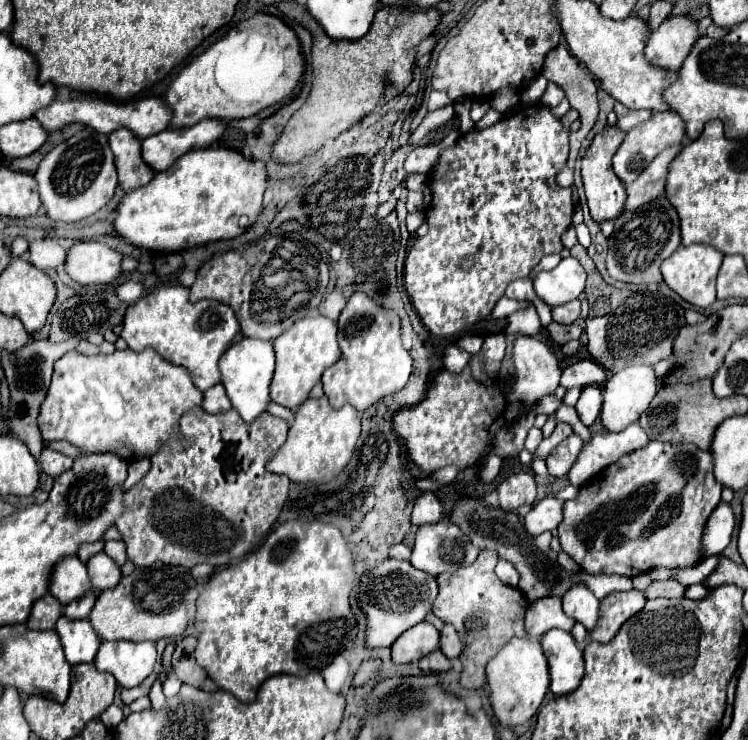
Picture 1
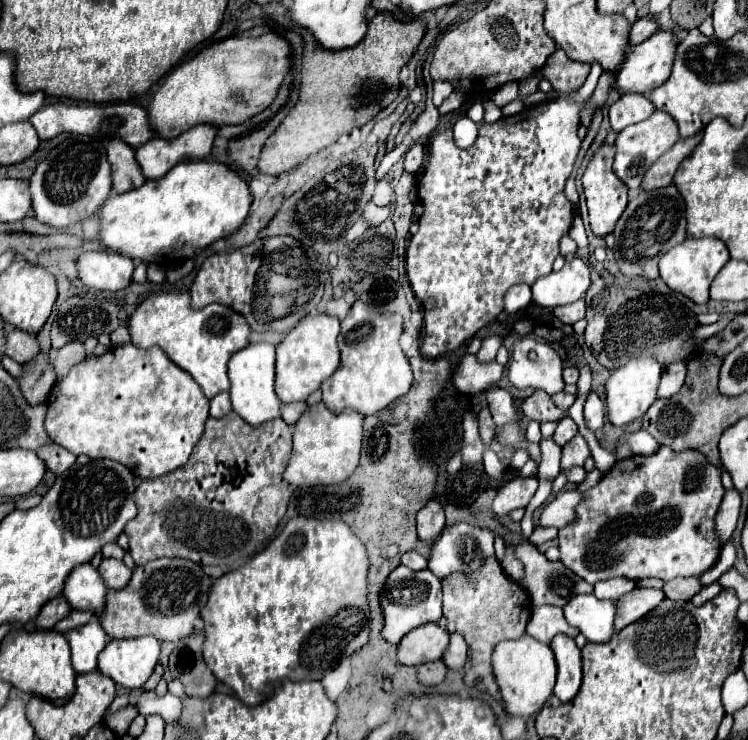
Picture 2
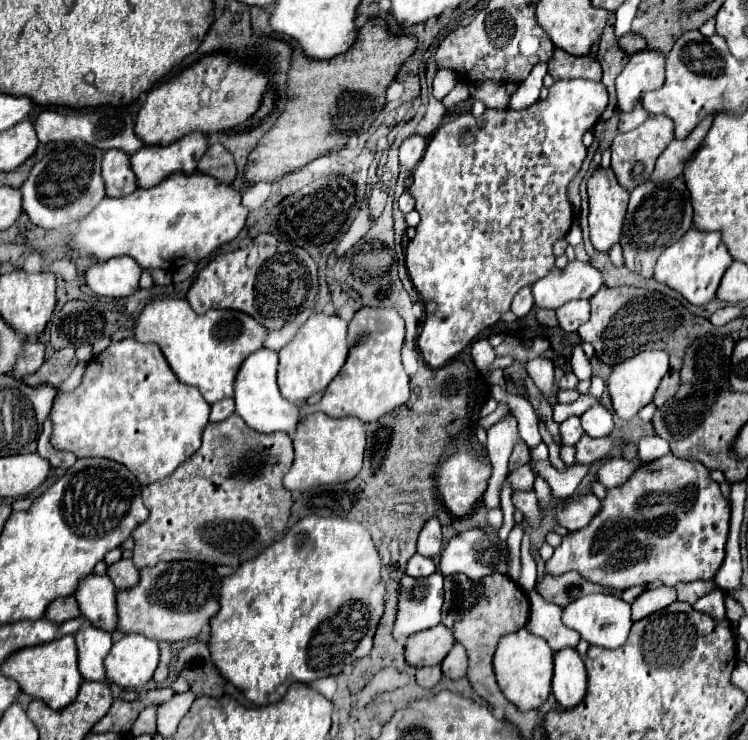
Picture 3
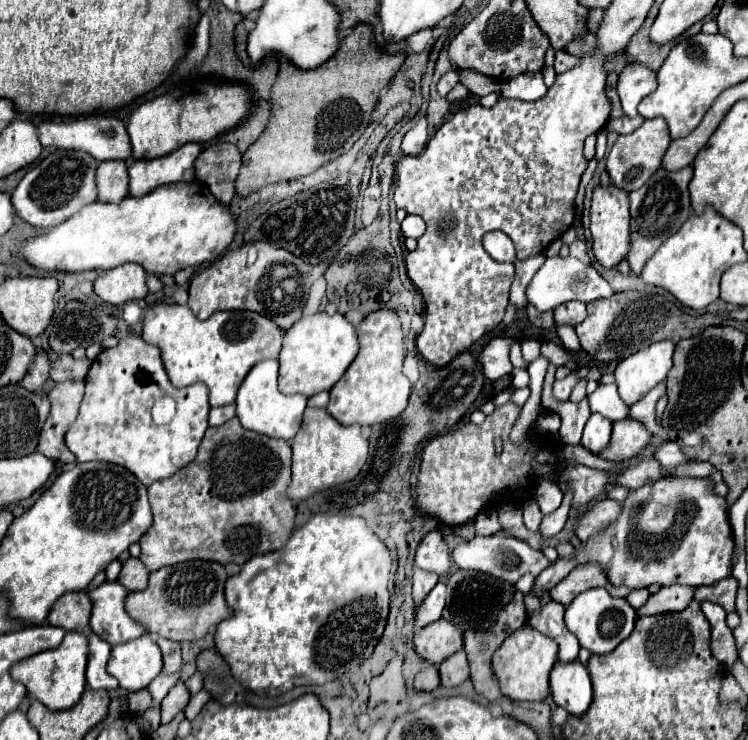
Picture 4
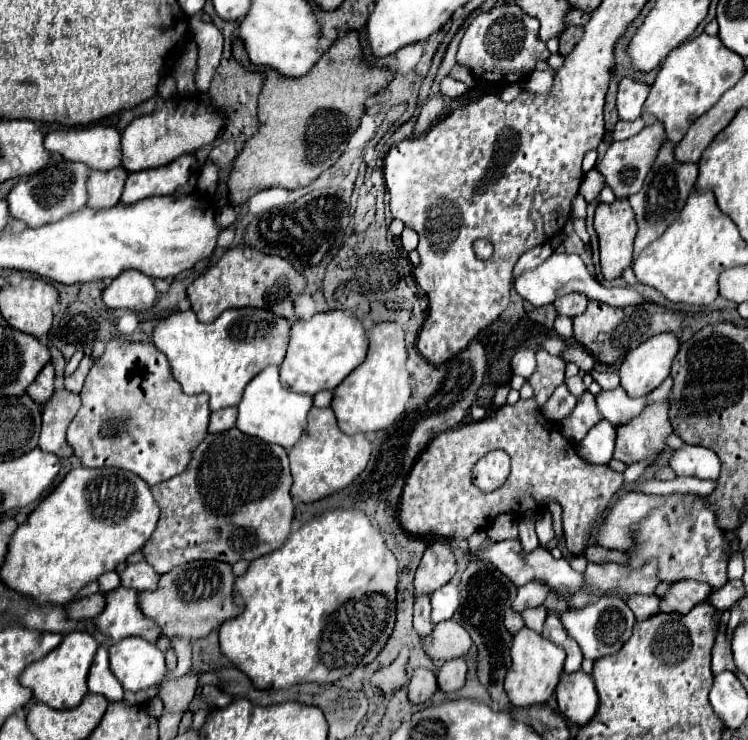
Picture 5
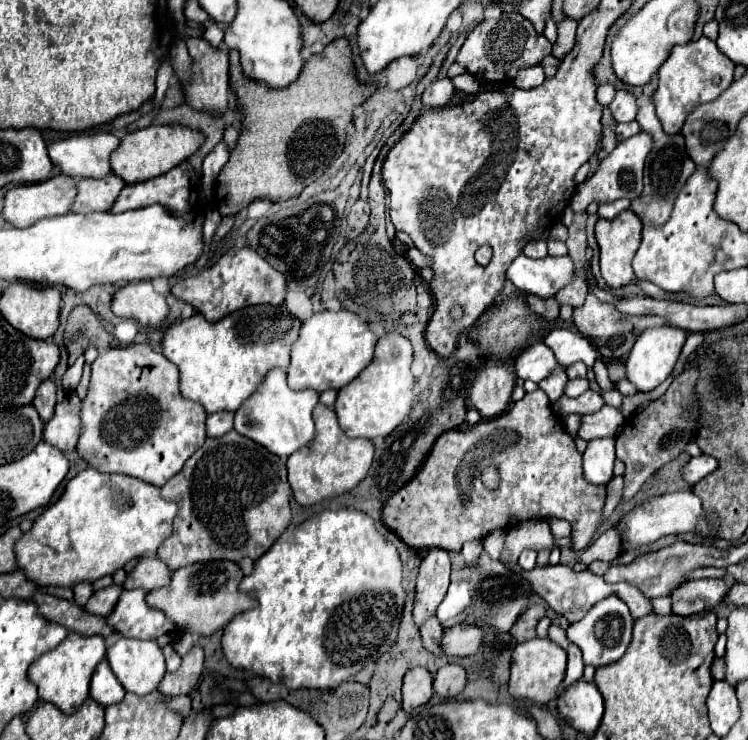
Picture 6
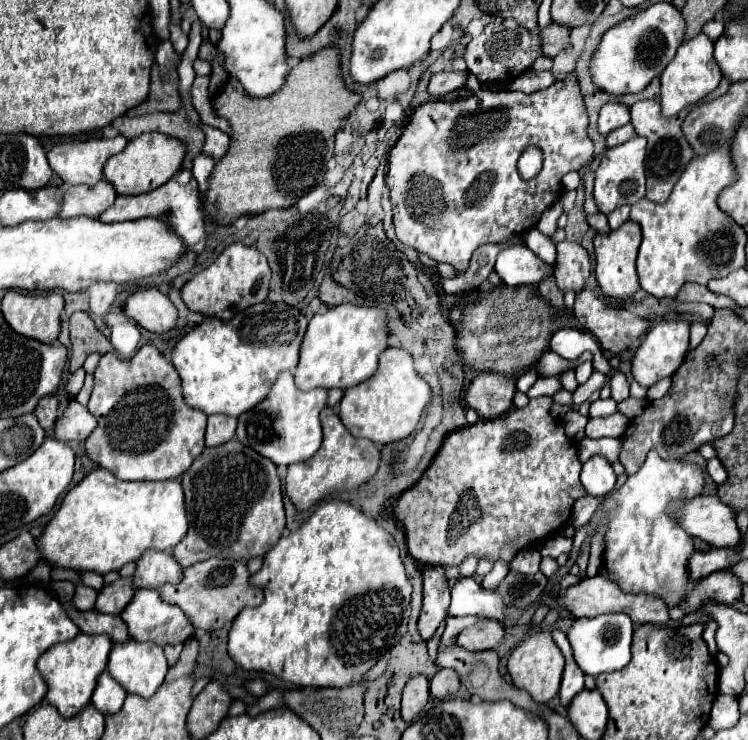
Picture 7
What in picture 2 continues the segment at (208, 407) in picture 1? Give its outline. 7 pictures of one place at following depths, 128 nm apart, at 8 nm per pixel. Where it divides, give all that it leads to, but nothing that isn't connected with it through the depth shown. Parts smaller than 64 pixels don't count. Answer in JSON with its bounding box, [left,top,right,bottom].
[210,392,232,418]

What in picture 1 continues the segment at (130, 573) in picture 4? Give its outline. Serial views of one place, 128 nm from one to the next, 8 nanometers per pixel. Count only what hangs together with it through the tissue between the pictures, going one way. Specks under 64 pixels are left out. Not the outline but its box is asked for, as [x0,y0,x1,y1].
[86,552,122,590]

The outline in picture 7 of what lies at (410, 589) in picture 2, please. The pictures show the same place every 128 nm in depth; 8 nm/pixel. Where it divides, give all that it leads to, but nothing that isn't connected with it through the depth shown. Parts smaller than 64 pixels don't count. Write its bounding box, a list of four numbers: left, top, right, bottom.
[450,578,510,622]

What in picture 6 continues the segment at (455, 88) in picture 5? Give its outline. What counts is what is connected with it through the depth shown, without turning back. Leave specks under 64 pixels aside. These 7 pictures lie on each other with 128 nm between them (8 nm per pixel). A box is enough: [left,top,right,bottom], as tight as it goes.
[452,72,480,94]

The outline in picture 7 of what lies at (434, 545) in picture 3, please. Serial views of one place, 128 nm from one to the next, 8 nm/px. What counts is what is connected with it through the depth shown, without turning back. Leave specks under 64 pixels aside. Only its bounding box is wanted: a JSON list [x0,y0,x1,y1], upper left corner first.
[418,568,450,640]

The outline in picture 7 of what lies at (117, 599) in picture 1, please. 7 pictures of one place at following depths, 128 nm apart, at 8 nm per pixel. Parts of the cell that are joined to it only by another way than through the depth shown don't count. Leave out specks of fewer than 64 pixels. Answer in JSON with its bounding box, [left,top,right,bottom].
[160,558,264,630]

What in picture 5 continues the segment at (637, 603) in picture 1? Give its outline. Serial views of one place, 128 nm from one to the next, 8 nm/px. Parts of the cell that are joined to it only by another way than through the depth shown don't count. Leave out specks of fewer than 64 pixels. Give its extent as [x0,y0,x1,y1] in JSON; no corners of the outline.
[660,580,712,614]

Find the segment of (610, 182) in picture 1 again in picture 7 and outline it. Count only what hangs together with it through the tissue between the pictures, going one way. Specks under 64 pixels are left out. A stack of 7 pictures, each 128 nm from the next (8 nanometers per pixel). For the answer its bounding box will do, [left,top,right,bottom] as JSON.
[594,222,640,300]

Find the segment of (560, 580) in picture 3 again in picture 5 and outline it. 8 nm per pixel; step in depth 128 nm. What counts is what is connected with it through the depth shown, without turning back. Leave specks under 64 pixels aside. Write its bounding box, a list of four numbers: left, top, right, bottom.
[586,560,660,594]

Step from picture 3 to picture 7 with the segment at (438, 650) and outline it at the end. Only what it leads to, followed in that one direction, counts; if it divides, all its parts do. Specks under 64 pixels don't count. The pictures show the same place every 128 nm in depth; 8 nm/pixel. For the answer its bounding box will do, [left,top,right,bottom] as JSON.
[456,620,506,652]

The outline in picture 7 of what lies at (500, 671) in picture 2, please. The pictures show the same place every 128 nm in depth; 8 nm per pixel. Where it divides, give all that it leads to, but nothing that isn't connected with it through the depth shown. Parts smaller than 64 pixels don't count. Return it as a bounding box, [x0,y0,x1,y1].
[508,628,564,704]

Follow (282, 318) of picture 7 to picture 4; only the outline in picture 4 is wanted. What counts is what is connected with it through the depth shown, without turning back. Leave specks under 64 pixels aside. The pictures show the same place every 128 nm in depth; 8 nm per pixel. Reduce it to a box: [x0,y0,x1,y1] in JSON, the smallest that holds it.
[142,304,284,406]

